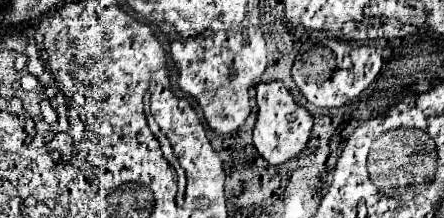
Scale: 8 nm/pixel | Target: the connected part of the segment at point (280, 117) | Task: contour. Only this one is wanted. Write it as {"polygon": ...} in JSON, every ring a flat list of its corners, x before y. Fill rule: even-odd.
{"polygon":[[260,82,256,86,256,102,258,102,258,120,254,126,254,148,262,158,272,166,282,166,294,160,308,144,312,130,312,116,306,108,298,106,292,94,286,90,282,82]]}

